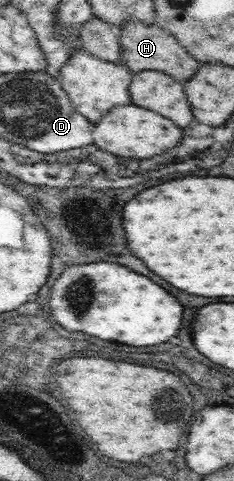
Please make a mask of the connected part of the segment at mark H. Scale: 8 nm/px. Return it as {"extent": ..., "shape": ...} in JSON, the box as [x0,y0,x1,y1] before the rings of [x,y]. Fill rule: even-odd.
{"extent":[119,20,200,83],"shape":[[[127,20],[119,24],[119,57],[122,65],[126,66],[131,73],[142,70],[158,70],[166,72],[170,77],[184,83],[190,75],[198,71],[200,63],[186,49],[180,46],[176,36],[169,30],[161,28],[158,24],[147,24],[139,20]]]}

